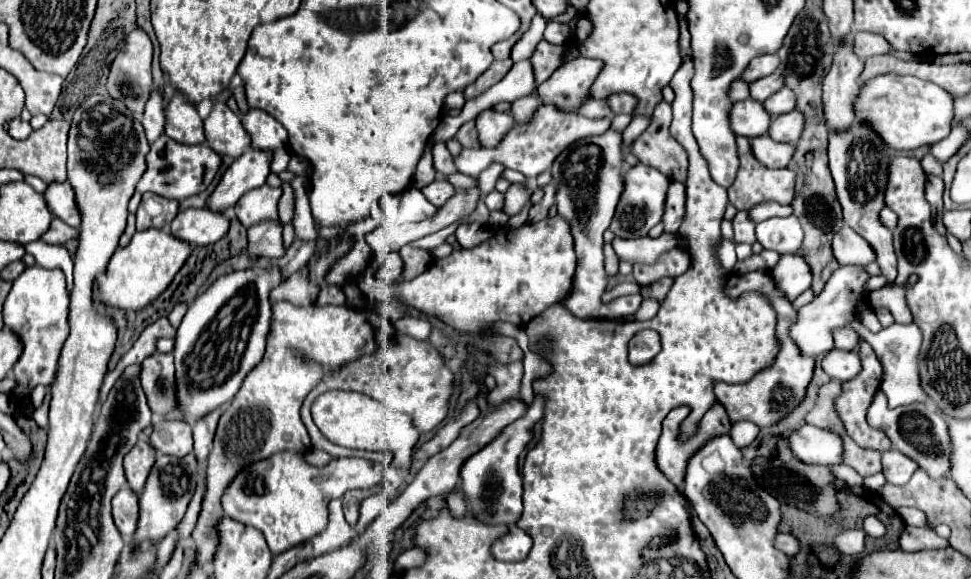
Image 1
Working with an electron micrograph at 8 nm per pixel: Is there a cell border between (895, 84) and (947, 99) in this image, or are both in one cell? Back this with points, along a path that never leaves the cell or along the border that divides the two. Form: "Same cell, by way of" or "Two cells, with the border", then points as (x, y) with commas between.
Same cell, by way of (919, 102), (936, 107)

